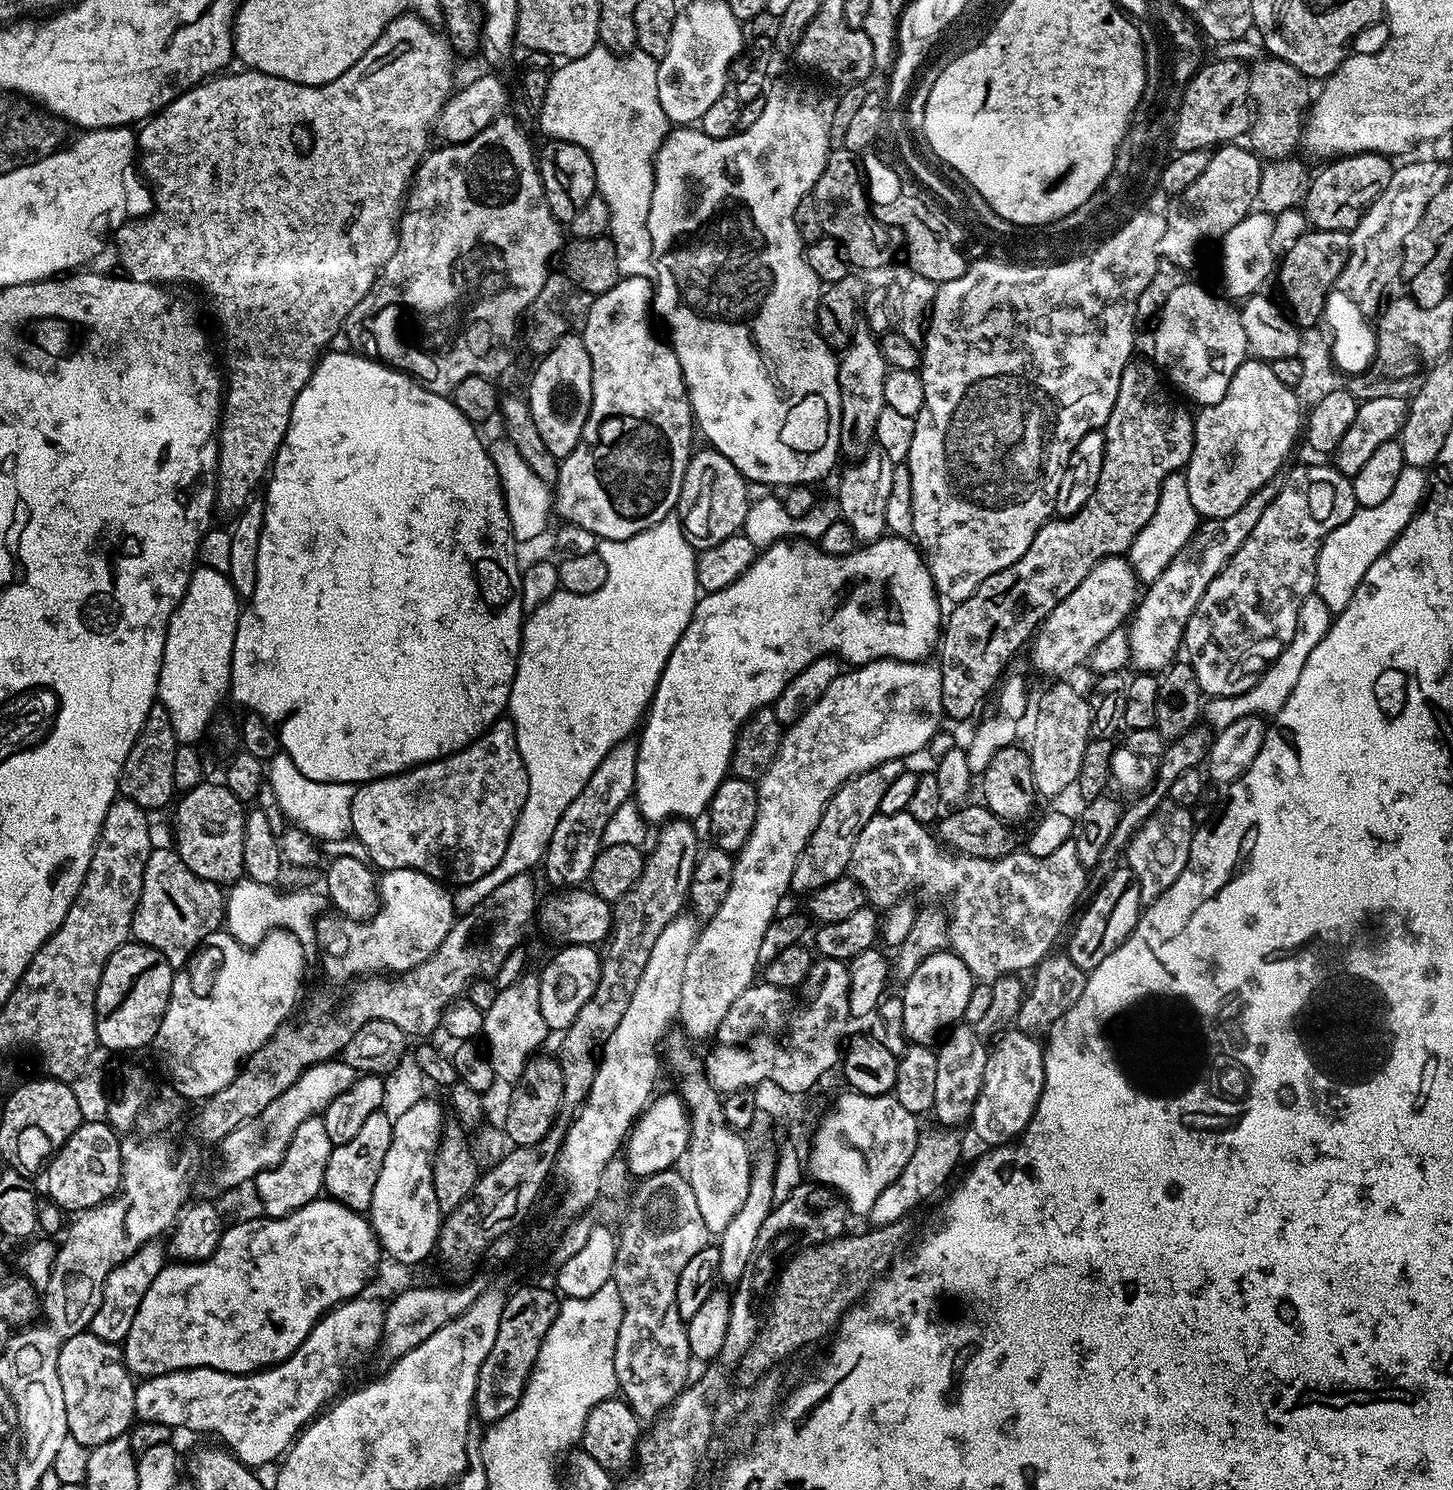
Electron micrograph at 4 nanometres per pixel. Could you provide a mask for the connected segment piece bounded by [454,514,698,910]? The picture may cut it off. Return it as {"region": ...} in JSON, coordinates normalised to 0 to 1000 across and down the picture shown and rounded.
{"region":[[[463,345],[456,348],[456,350],[442,356],[442,358],[436,358],[430,362],[413,362],[412,370],[414,377],[417,377],[417,391],[411,397],[400,399],[390,396],[383,396],[381,400],[376,401],[376,404],[373,404],[373,407],[370,407],[367,411],[363,411],[361,422],[358,426],[358,438],[357,439],[355,452],[354,452],[354,458],[352,458],[348,476],[352,487],[355,489],[357,503],[363,520],[362,538],[357,546],[357,552],[351,560],[351,565],[348,568],[348,573],[345,573],[345,579],[343,579],[343,581],[340,581],[340,584],[332,587],[332,589],[313,597],[312,606],[315,610],[321,611],[329,608],[329,605],[332,605],[332,603],[334,603],[340,597],[343,597],[343,595],[345,595],[345,592],[348,592],[360,585],[365,586],[367,585],[366,582],[368,580],[370,582],[374,578],[377,566],[380,564],[381,554],[384,554],[384,549],[387,549],[390,541],[392,541],[392,538],[395,538],[395,536],[398,536],[398,533],[401,533],[401,528],[403,528],[403,525],[406,525],[409,517],[412,517],[412,514],[417,509],[417,506],[420,503],[423,499],[427,499],[428,497],[433,496],[438,491],[439,487],[443,484],[445,479],[446,473],[449,472],[449,466],[451,464],[456,450],[458,447],[467,428],[469,428],[469,426],[479,409],[480,402],[479,374],[480,370],[480,368],[475,366],[475,364],[471,360],[471,354],[468,352],[467,346]]]}

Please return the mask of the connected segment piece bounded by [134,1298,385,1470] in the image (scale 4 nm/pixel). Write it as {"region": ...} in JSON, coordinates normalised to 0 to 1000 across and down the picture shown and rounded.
{"region":[[[251,872],[238,872],[224,881],[220,887],[215,891],[208,903],[205,903],[204,908],[189,917],[173,922],[151,921],[147,918],[124,918],[121,921],[115,921],[107,926],[97,926],[94,929],[92,936],[94,953],[111,955],[119,960],[127,958],[129,961],[147,961],[155,966],[152,967],[156,970],[160,977],[163,977],[170,985],[174,987],[179,987],[181,983],[184,983],[187,980],[192,981],[201,971],[202,966],[206,963],[210,956],[224,943],[232,939],[235,934],[233,932],[239,928],[240,923],[244,918],[249,917],[262,904],[264,898],[265,876],[261,875],[259,872]]]}

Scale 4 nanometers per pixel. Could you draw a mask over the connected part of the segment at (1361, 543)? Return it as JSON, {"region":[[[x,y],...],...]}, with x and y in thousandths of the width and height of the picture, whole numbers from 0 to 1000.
{"region":[[[966,313],[954,337],[942,341],[934,340],[931,346],[924,350],[924,353],[921,353],[911,362],[906,378],[905,398],[907,401],[910,401],[917,412],[926,409],[926,407],[932,401],[932,396],[935,396],[937,388],[940,388],[940,383],[943,383],[943,380],[948,377],[950,372],[972,351],[984,325],[983,320],[982,322],[980,319],[982,319],[981,315]]]}

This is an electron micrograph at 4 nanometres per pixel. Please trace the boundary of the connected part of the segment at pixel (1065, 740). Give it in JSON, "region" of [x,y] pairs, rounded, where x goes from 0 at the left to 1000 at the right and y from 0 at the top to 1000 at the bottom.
{"region":[[[727,458],[716,467],[716,473],[712,473],[713,489],[710,491],[710,516],[712,528],[716,535],[730,534],[740,527],[745,515],[745,509],[752,494],[752,472],[741,462]]]}

